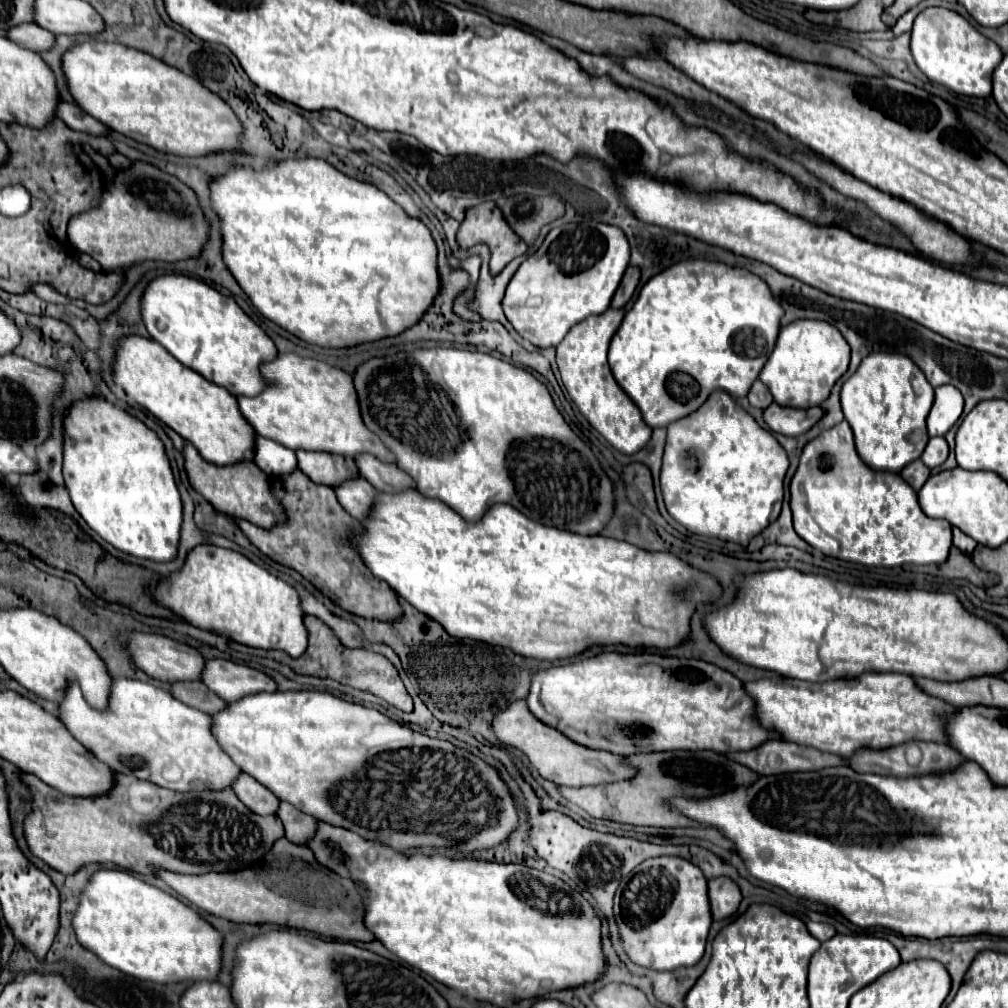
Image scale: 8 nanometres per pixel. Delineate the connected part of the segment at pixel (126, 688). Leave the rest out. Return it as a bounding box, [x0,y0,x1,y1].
[58,677,240,791]

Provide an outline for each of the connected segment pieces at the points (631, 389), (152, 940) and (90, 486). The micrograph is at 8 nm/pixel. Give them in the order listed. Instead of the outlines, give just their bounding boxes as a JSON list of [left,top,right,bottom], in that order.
[[608,261,784,427],[72,869,220,981],[64,399,182,563]]

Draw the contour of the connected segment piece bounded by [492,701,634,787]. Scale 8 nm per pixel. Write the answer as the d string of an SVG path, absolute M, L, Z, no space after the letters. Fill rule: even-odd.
M514 701L504 711L496 713L494 719L492 719L492 729L494 729L494 735L496 735L496 739L500 743L520 749L528 757L532 767L544 779L548 779L548 781L552 781L556 785L566 785L566 787L600 785L600 783L612 783L612 781L630 779L634 775L634 771L624 765L624 757L612 755L608 751L592 751L588 747L572 743L568 737L564 737L556 729L552 729L552 727L544 725L542 721L538 721L528 711L524 701ZM598 757L600 757L600 765L598 765Z

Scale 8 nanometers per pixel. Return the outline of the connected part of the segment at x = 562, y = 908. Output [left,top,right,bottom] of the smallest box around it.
[306,821,604,1005]

